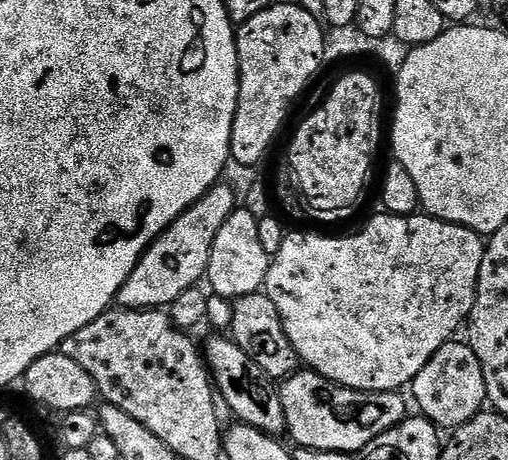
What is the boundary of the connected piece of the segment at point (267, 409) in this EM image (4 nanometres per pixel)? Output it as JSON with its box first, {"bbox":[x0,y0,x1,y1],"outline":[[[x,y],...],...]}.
{"bbox":[205,334,287,434],"outline":[[[223,334],[213,336],[215,337],[207,344],[207,352],[205,348],[205,363],[214,391],[221,397],[222,403],[224,400],[231,407],[236,421],[268,434],[279,434],[279,431],[282,433],[287,427],[286,414],[282,410],[278,391],[273,387],[272,381],[263,373],[261,366],[257,366],[257,362],[253,362],[253,358],[249,358],[249,354],[245,354],[245,350],[241,350],[241,346],[237,346],[234,340]]]}

